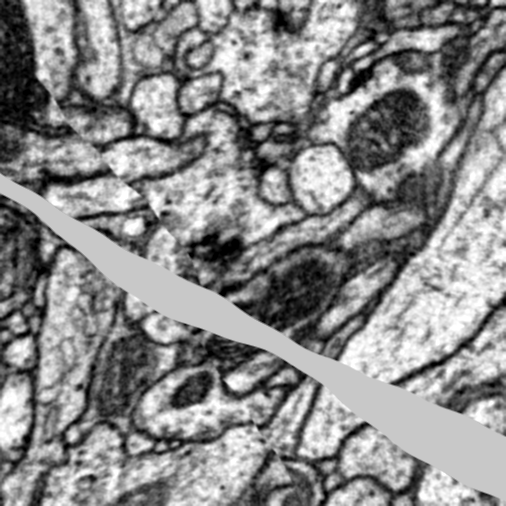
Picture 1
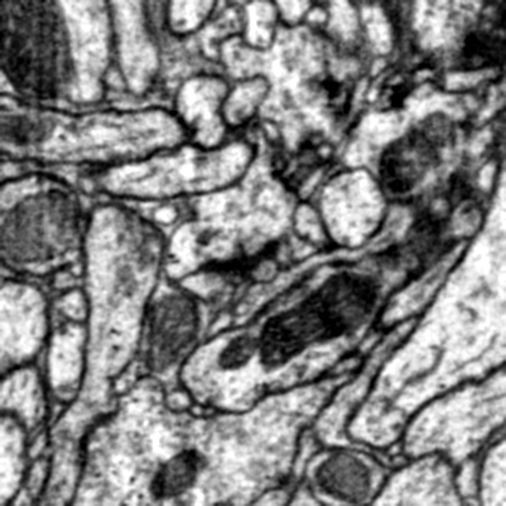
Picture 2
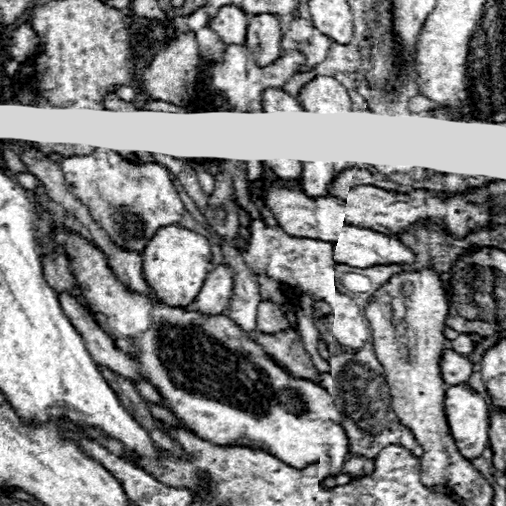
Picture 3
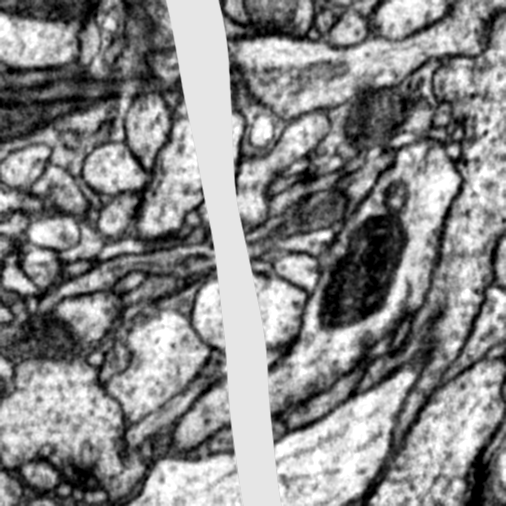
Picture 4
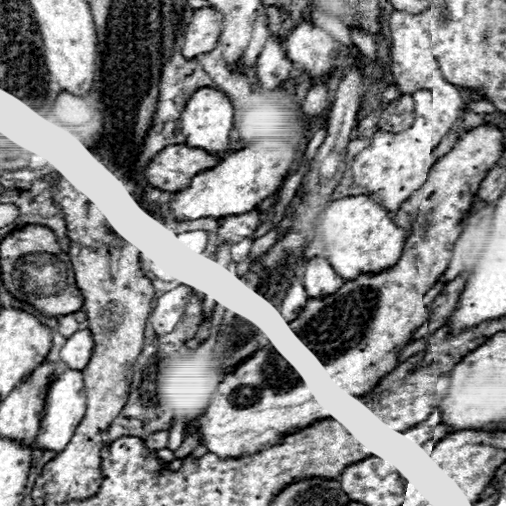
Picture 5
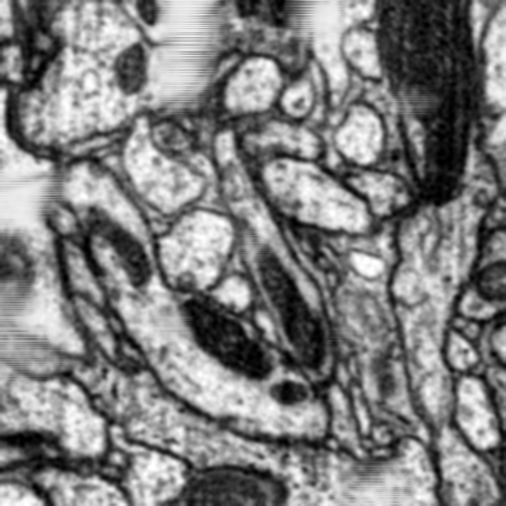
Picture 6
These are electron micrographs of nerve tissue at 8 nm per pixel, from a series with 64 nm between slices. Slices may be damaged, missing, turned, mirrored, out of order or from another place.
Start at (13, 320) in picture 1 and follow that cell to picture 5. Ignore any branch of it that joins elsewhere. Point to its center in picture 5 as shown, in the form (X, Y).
(67, 326)

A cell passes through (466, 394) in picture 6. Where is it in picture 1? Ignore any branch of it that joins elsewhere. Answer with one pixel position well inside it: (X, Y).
(13, 409)

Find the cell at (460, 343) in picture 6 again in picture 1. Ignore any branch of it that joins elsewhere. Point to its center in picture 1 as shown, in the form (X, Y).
(23, 352)

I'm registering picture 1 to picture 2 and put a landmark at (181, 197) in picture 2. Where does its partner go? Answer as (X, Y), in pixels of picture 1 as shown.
(140, 185)

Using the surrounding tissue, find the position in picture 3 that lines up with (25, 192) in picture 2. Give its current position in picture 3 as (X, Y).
(502, 264)

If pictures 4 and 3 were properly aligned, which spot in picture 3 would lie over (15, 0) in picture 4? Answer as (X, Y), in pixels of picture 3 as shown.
(490, 36)

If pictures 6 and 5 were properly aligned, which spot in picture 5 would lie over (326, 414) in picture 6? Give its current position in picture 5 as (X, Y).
(210, 416)

